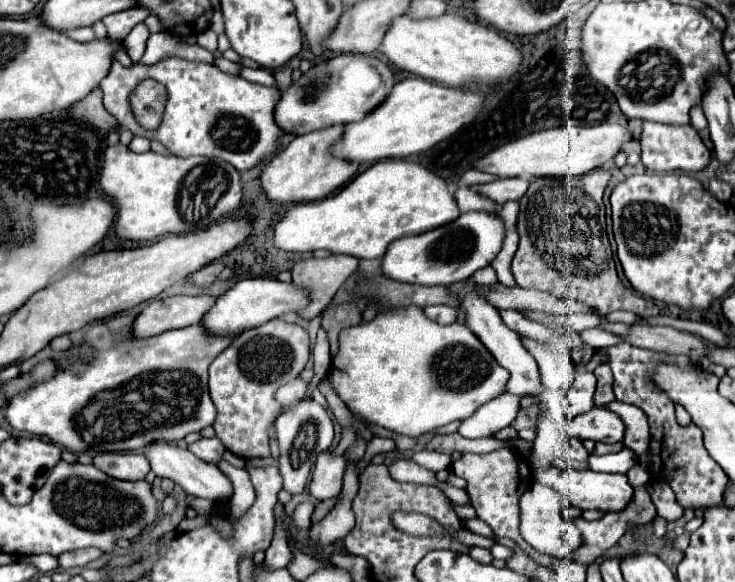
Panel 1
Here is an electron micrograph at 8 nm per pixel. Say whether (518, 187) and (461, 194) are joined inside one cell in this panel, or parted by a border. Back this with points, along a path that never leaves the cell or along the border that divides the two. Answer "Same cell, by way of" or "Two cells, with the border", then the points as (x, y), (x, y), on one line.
Two cells, with the border (469, 187), (481, 196), (487, 197), (490, 201), (494, 201), (495, 204), (501, 206)

